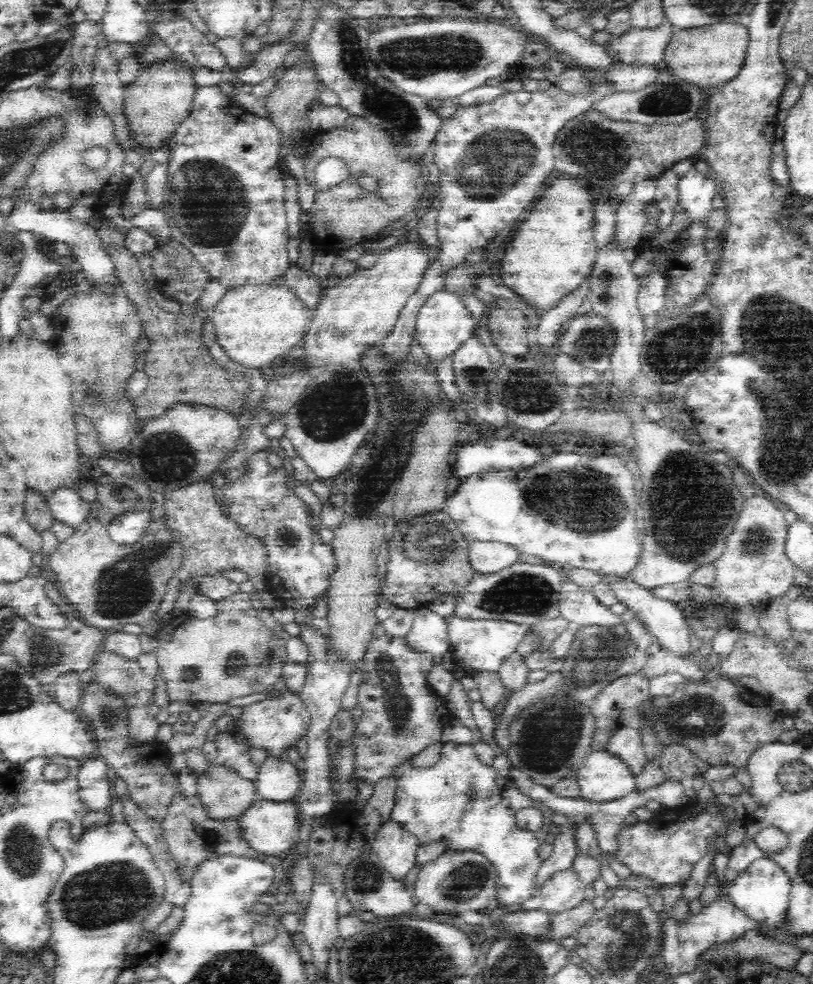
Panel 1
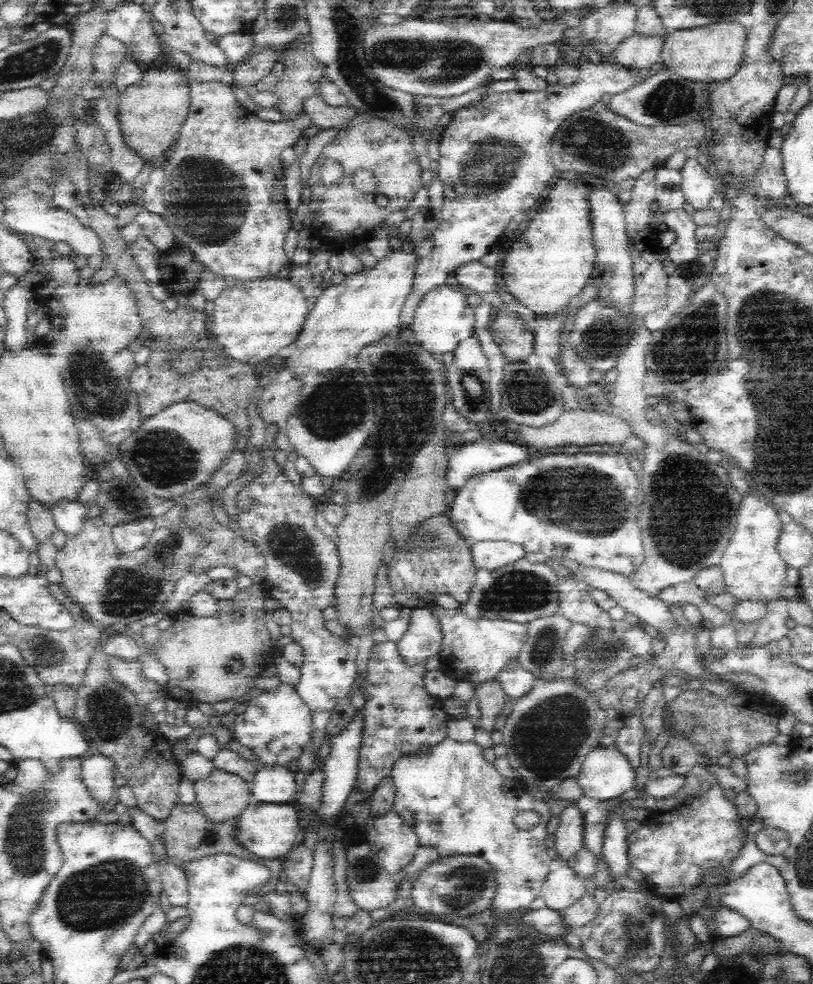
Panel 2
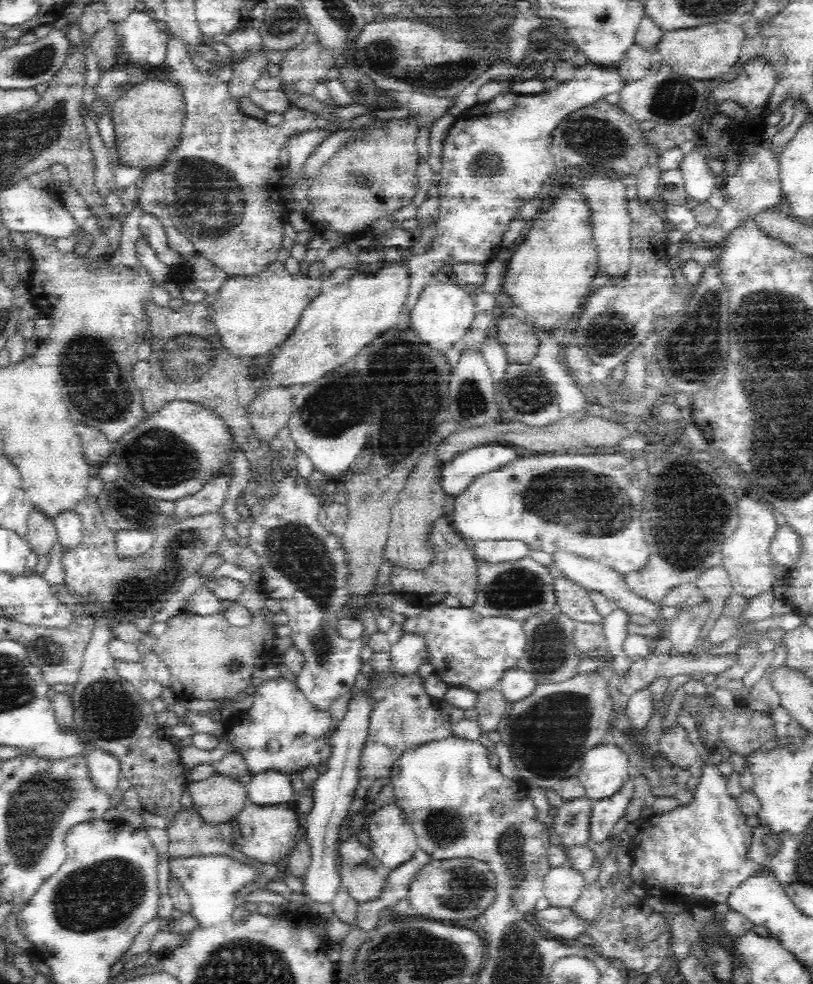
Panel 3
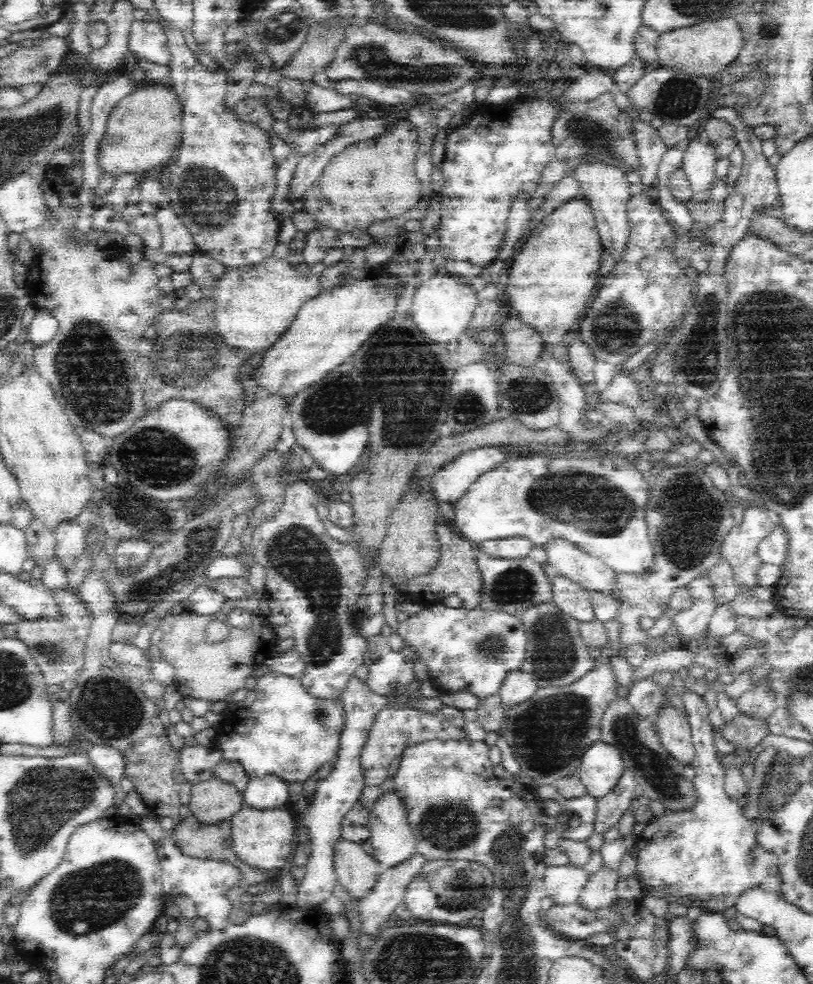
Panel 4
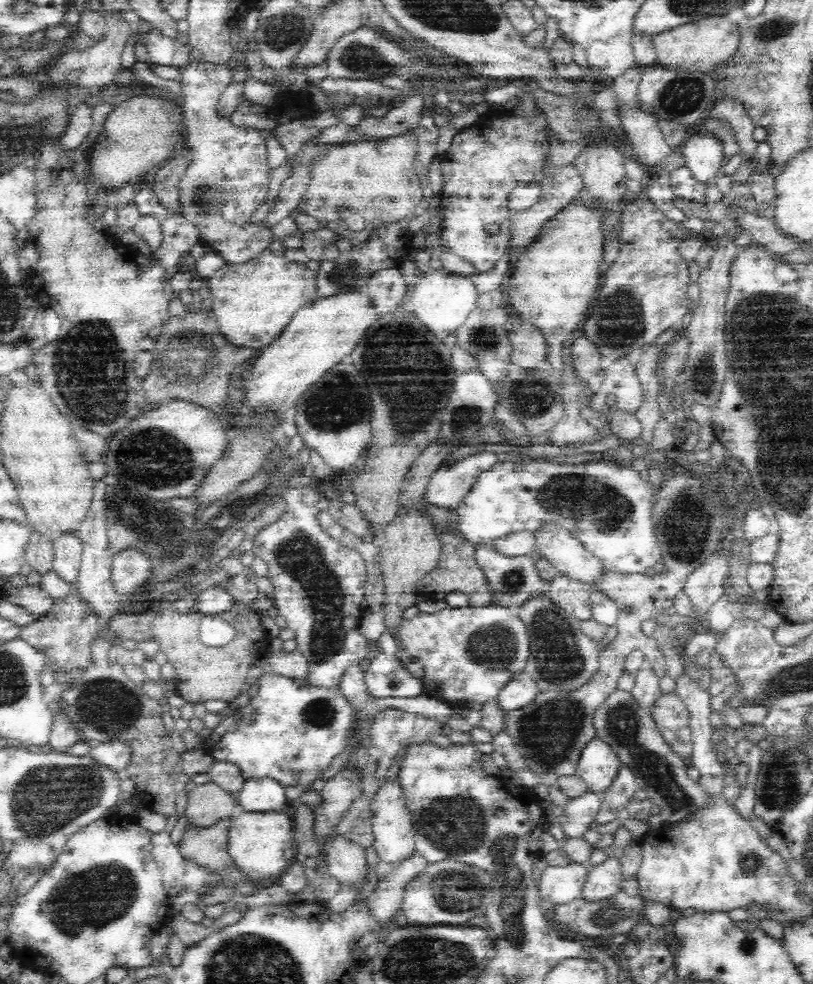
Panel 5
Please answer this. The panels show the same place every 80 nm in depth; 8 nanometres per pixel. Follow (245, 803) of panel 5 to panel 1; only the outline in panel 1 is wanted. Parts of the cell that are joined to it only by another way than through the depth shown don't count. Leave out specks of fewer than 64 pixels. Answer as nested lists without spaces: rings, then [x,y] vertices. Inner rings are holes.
[[[269,759],[259,766],[255,784],[259,800],[293,801],[303,781],[301,770],[289,760]]]

